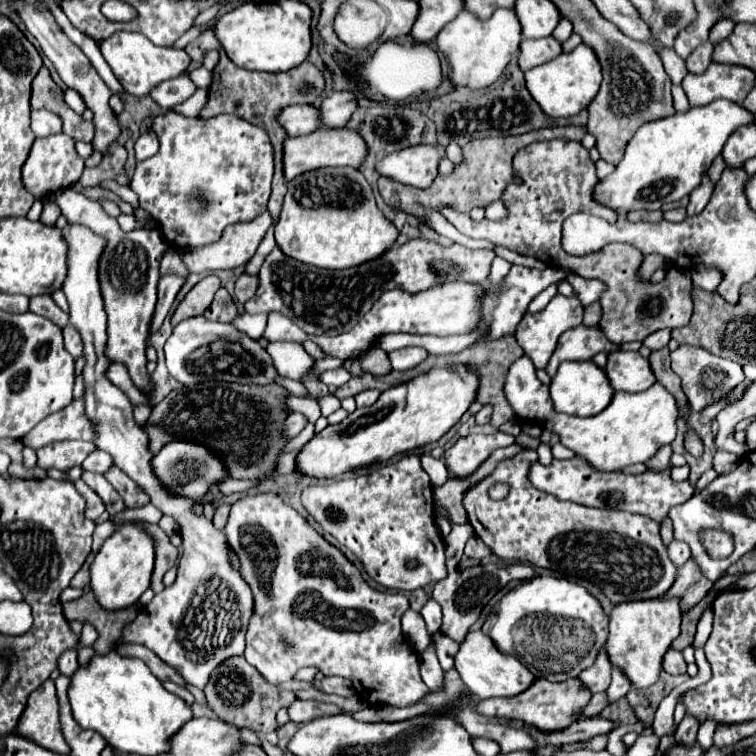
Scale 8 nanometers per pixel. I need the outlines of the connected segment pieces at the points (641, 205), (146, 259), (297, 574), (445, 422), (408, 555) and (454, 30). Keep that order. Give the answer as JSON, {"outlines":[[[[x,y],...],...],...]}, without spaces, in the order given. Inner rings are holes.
{"outlines":[[[[715,100],[711,104],[705,106],[693,106],[687,112],[675,112],[673,116],[661,118],[661,120],[651,120],[647,124],[643,124],[633,138],[629,140],[627,148],[625,148],[625,156],[623,160],[615,166],[615,170],[605,176],[603,180],[599,180],[593,188],[593,200],[599,202],[605,208],[611,210],[659,210],[663,204],[681,200],[683,196],[687,196],[699,182],[703,172],[711,166],[713,158],[723,150],[723,144],[727,142],[727,136],[745,124],[753,122],[753,114],[747,112],[743,106],[733,104],[731,100]]],[[[67,188],[55,194],[55,202],[59,204],[63,216],[69,224],[83,224],[93,230],[97,236],[107,240],[107,246],[99,258],[99,284],[101,296],[105,300],[107,312],[107,356],[111,362],[123,362],[129,370],[135,386],[147,394],[151,392],[151,382],[147,374],[147,358],[145,346],[149,340],[149,320],[153,316],[153,308],[157,302],[157,282],[159,282],[159,258],[167,250],[165,240],[161,240],[161,232],[157,230],[133,230],[123,232],[115,218],[111,218],[99,202],[77,194]]],[[[275,494],[245,496],[235,502],[225,526],[229,546],[237,554],[241,578],[249,584],[255,600],[247,630],[245,660],[259,670],[269,684],[291,680],[297,670],[315,666],[325,676],[351,678],[357,692],[369,704],[411,706],[429,692],[419,674],[419,658],[401,632],[401,616],[409,610],[403,594],[377,592],[357,574],[357,568],[319,532],[315,532],[291,506]]],[[[465,368],[433,370],[399,384],[397,388],[389,388],[379,396],[377,404],[357,408],[341,424],[329,424],[325,430],[315,434],[297,454],[295,472],[311,478],[335,478],[349,470],[387,462],[397,454],[437,442],[469,408],[475,390],[477,376],[465,372]]],[[[417,454],[403,456],[395,464],[387,464],[371,472],[367,478],[347,478],[333,482],[329,486],[311,486],[301,494],[301,502],[309,516],[335,540],[339,540],[345,548],[349,548],[363,564],[363,570],[377,584],[395,590],[417,590],[427,584],[435,584],[447,576],[445,566],[445,540],[435,526],[435,502],[433,502],[433,486],[429,482],[427,472],[421,466]],[[409,562],[417,562],[415,568],[409,568]]],[[[497,8],[493,16],[487,20],[477,20],[473,14],[461,12],[455,20],[445,24],[435,38],[439,52],[445,54],[451,68],[449,82],[455,88],[465,86],[469,90],[481,90],[491,86],[501,76],[513,54],[519,50],[519,42],[521,42],[519,20],[513,14],[513,10],[505,8]]]]}

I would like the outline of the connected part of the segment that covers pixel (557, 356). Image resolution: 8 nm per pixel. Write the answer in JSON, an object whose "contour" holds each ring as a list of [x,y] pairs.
{"contour":[[[581,324],[561,334],[557,350],[551,356],[545,370],[549,376],[553,376],[557,372],[557,366],[565,360],[591,360],[597,352],[615,352],[615,350],[619,350],[619,344],[607,340],[601,328]]]}

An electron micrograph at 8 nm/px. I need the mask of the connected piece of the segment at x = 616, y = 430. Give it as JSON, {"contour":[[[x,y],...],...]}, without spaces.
{"contour":[[[521,356],[509,368],[503,392],[517,420],[533,420],[543,430],[557,434],[563,446],[573,450],[575,456],[583,458],[597,472],[615,472],[631,464],[647,462],[659,446],[671,444],[675,438],[675,422],[679,412],[675,398],[659,382],[639,394],[615,392],[611,404],[603,412],[593,418],[575,418],[553,410],[547,386],[537,380],[533,362],[527,356]]]}

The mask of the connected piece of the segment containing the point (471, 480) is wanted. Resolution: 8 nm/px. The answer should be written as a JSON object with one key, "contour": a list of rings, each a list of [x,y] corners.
{"contour":[[[517,444],[507,446],[507,448],[497,448],[497,452],[493,452],[493,456],[489,456],[489,460],[485,460],[485,464],[481,464],[481,468],[467,476],[467,478],[455,478],[450,476],[449,480],[443,484],[443,488],[435,488],[435,500],[439,504],[443,504],[443,508],[449,512],[449,520],[455,524],[465,524],[467,522],[467,512],[463,508],[463,494],[467,494],[469,488],[473,488],[475,484],[479,484],[483,478],[487,478],[501,460],[511,458],[519,452],[521,448]]]}

